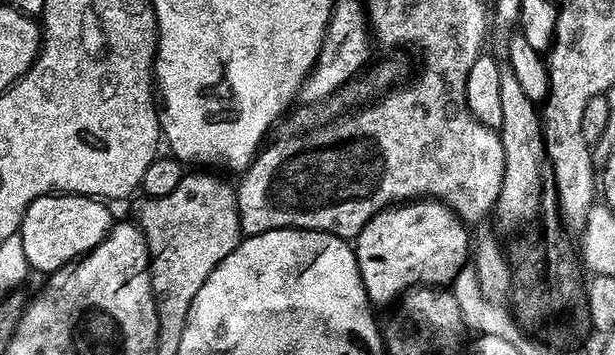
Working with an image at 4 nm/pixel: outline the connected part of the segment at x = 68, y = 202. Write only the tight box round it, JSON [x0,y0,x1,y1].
[19,192,113,272]

